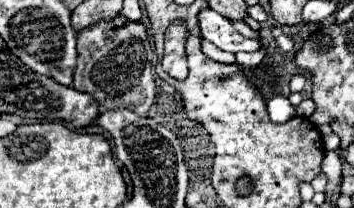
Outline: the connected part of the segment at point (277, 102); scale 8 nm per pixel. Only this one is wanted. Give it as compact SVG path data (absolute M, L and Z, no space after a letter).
M274 94L270 100L268 100L268 114L270 114L270 120L272 122L284 122L284 120L290 120L294 116L294 106L288 102L288 98L284 98L282 94Z

